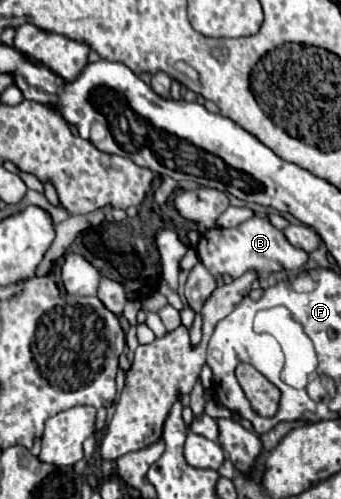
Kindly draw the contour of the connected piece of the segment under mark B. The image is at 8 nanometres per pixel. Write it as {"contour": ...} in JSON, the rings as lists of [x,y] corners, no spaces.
{"contour":[[[250,217],[232,229],[208,229],[206,233],[202,233],[196,251],[198,259],[212,275],[228,275],[232,279],[240,277],[246,271],[258,271],[260,275],[282,269],[296,271],[308,261],[306,251],[292,247],[282,231],[278,231],[266,217]]]}

